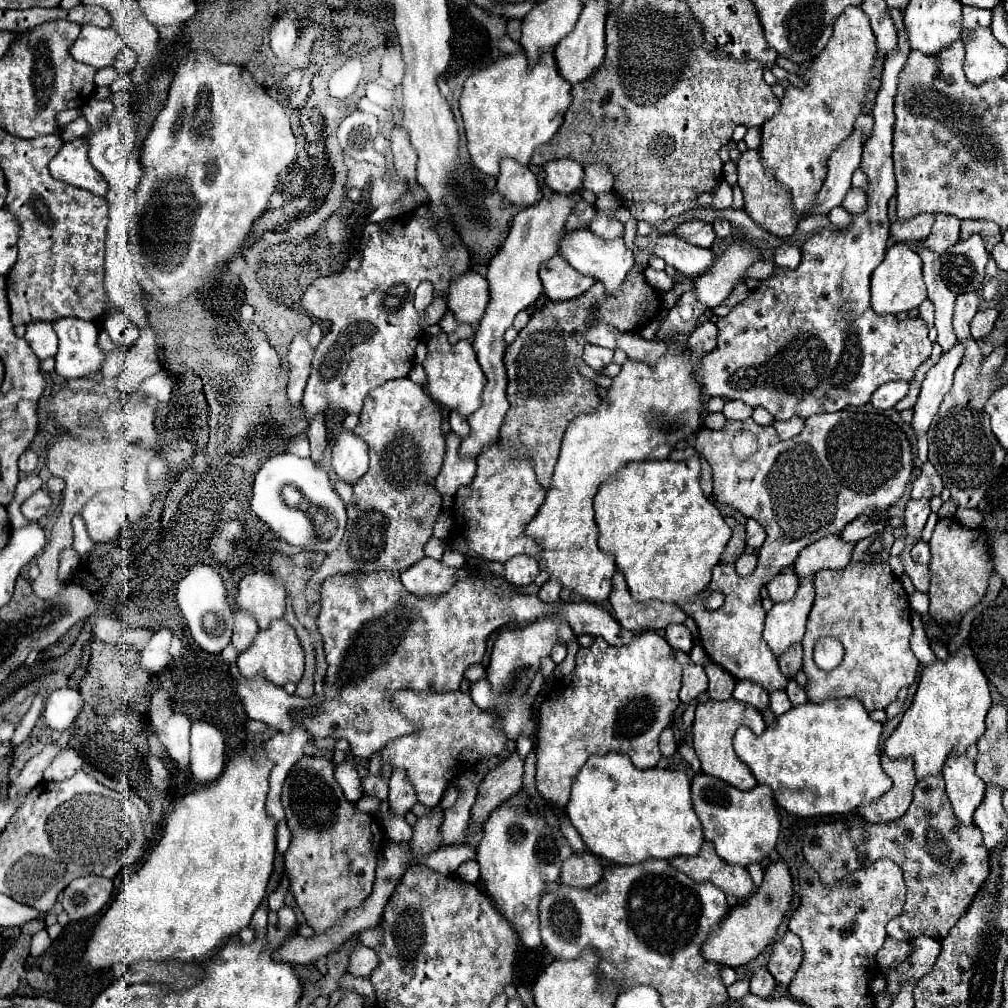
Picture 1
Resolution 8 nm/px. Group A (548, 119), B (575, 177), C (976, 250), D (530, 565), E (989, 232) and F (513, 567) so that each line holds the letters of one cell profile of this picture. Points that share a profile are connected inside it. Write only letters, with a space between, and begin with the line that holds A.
A
B
C
D F
E

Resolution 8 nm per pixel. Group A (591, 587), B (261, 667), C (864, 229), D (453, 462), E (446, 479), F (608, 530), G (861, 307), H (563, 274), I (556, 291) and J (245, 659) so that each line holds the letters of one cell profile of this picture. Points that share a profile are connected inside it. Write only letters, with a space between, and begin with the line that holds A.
A
B J
C G
D E
F
H I

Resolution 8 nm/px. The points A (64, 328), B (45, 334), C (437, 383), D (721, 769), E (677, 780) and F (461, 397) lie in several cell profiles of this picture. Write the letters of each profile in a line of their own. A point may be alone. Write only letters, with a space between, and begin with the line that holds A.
A
B
C F
D
E

